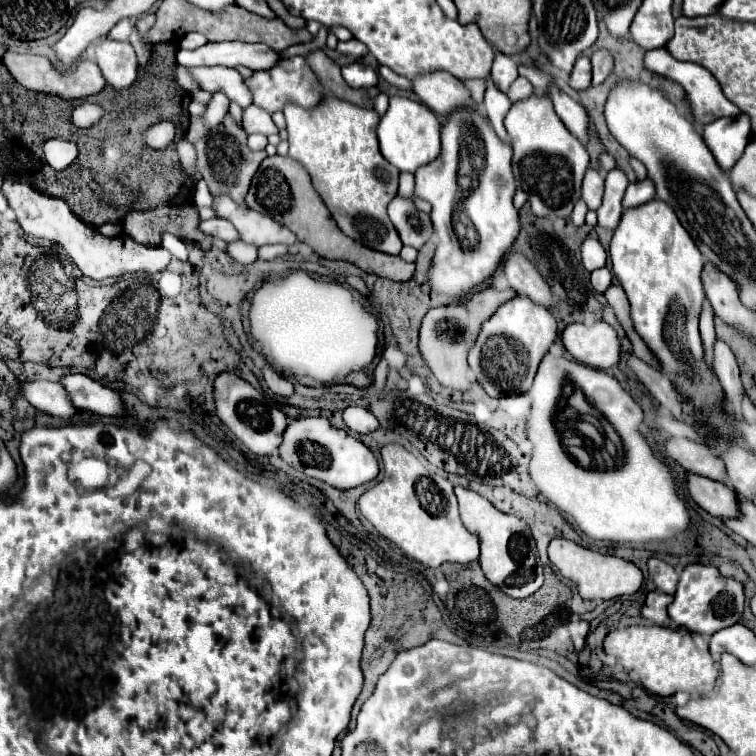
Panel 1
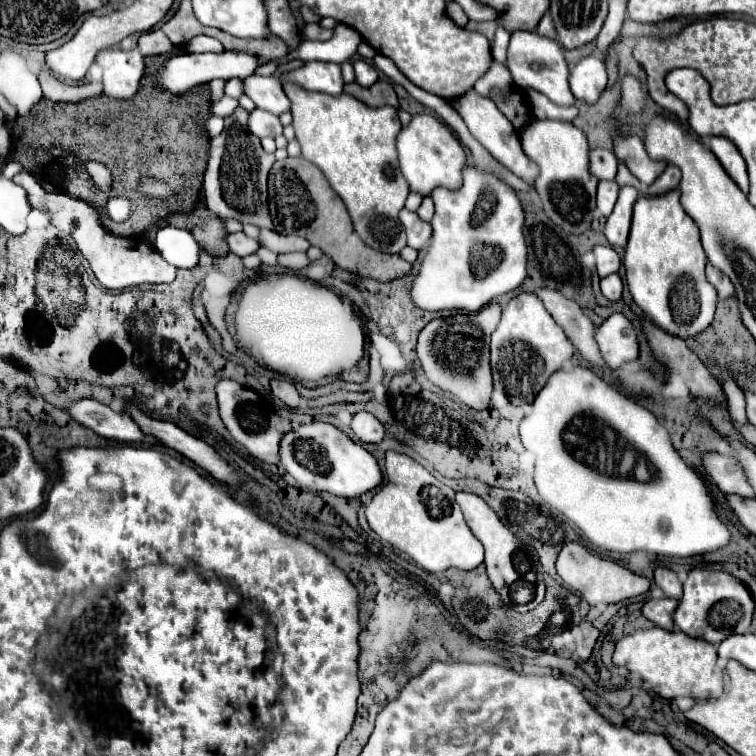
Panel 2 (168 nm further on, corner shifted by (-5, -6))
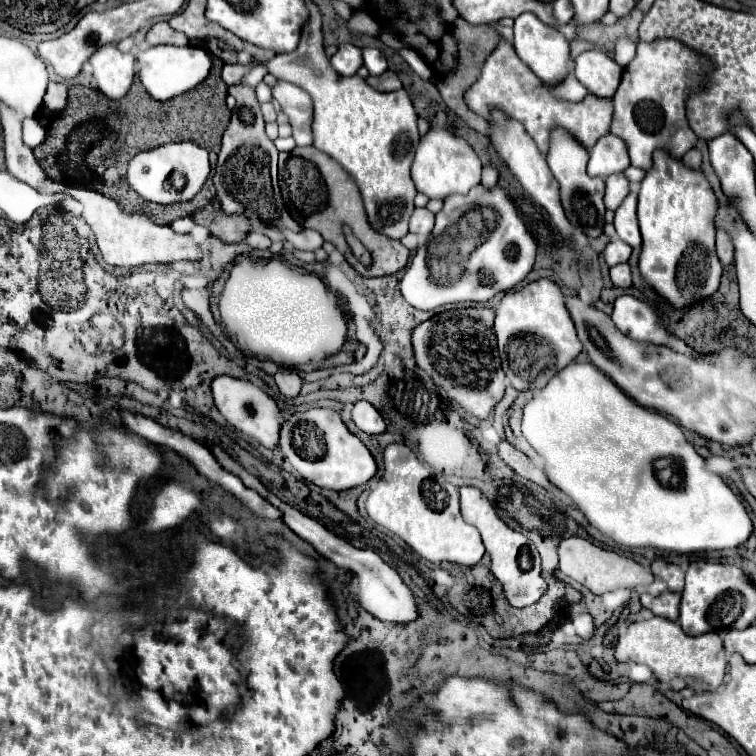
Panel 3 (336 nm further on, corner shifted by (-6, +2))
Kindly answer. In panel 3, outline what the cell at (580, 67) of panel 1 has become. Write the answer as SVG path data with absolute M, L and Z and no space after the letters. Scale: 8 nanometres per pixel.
M588 50L576 58L574 76L598 98L610 98L622 76L622 68L602 50Z

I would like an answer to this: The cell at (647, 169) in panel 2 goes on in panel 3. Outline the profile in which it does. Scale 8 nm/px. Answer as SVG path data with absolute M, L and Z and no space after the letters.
M656 40L656 42L638 42L636 48L636 56L634 60L624 68L622 72L622 80L620 86L616 90L616 94L612 96L612 104L614 104L614 120L610 124L610 134L626 140L628 144L628 154L630 154L630 162L638 168L650 170L652 168L652 154L654 150L664 150L668 154L674 154L674 158L682 158L698 140L696 134L690 130L688 122L686 122L686 114L684 114L684 102L688 98L688 94L692 92L694 86L700 84L702 72L708 68L710 64L706 62L706 58L694 54L690 48L682 46L678 40Z

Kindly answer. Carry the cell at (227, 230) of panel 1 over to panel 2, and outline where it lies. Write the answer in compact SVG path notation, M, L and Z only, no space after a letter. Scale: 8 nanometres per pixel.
M243 232L229 234L229 236L227 236L227 242L229 242L231 252L237 254L237 256L241 256L241 258L245 258L245 256L249 256L249 254L255 254L255 252L259 250L259 242L253 240L253 238L249 238L249 236L245 236Z

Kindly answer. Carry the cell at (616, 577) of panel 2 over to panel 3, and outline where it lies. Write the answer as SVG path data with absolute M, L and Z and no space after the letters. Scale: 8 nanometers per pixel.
M572 536L572 538L562 540L558 546L558 554L560 554L560 570L566 576L570 576L572 580L586 586L594 594L612 592L618 588L630 588L630 590L644 588L644 586L652 584L652 580L654 580L652 572L646 566L638 564L636 560L626 558L622 554L616 554L616 552L608 552L608 550L594 546L592 542L580 538L580 536Z

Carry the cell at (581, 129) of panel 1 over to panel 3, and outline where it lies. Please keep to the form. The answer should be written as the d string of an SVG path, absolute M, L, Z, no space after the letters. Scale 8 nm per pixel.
M526 12L514 20L514 50L518 58L546 84L558 84L564 82L570 74L568 62L570 62L570 42L566 42L566 36L562 36L560 30L540 22L534 14Z

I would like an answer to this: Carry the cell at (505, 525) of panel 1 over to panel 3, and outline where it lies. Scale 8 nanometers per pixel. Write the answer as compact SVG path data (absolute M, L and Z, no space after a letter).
M462 486L460 488L460 506L462 506L464 520L480 530L486 552L492 558L492 574L504 586L504 594L506 594L508 602L514 608L524 608L524 606L538 602L538 598L546 592L546 582L540 576L540 554L530 544L530 540L524 534L506 526L498 518L498 514L494 512L494 506L490 504L490 500L478 488Z

